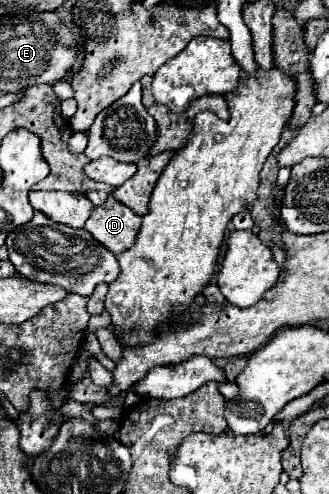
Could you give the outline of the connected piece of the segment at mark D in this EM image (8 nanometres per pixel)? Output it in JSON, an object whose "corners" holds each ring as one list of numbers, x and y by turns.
{"corners":[[112,195,102,207,94,207,84,229,114,255,130,249,140,231,142,217]]}

